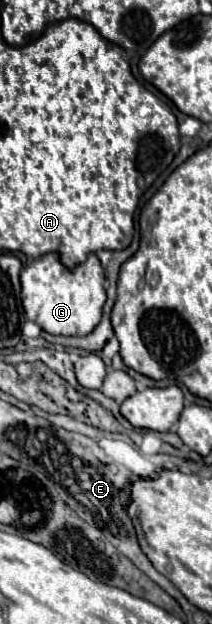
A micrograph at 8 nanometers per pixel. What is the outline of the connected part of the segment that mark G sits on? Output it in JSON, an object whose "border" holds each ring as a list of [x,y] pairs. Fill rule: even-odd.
{"border":[[[57,252],[43,254],[37,260],[31,260],[21,272],[21,302],[25,316],[39,324],[49,334],[63,336],[85,336],[101,320],[101,310],[105,304],[105,270],[95,254],[89,254],[85,262],[77,264],[73,270],[61,264]],[[75,286],[91,286],[77,290]]]}

